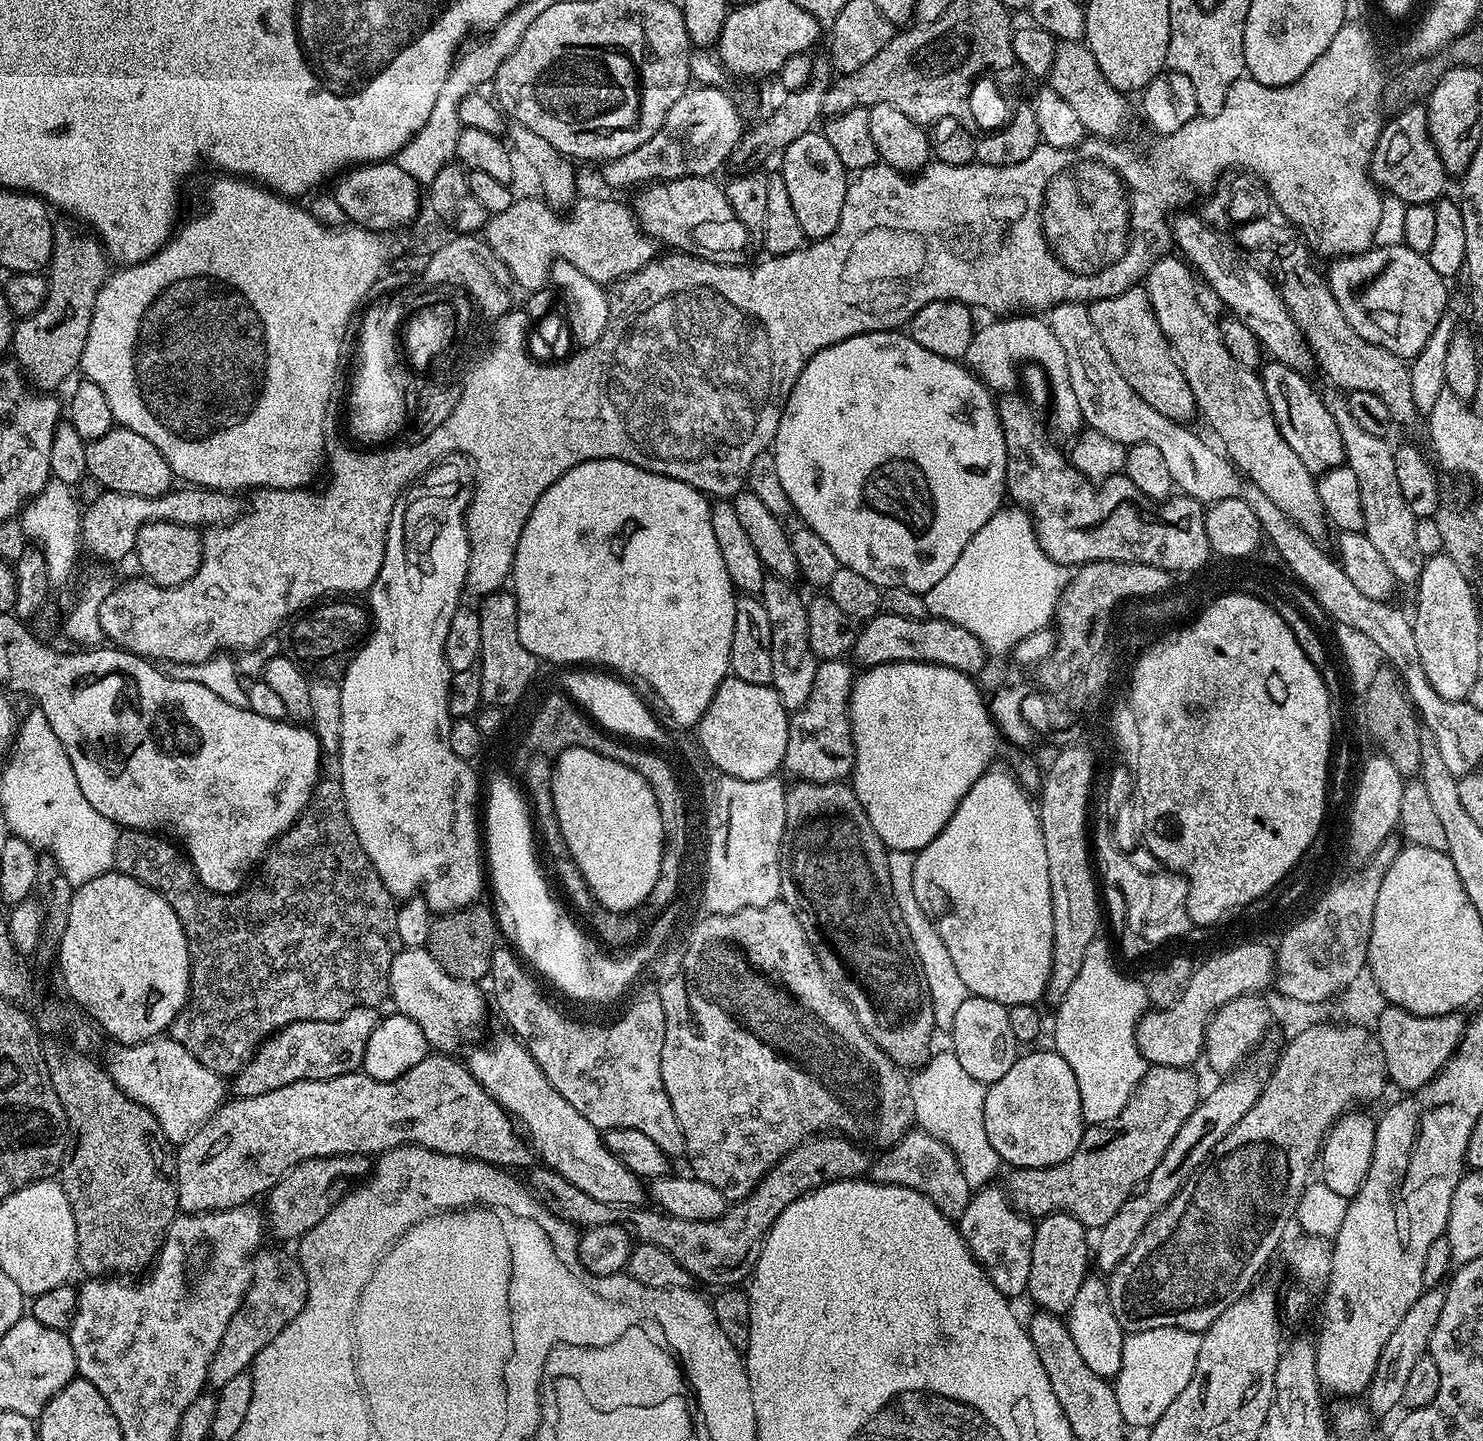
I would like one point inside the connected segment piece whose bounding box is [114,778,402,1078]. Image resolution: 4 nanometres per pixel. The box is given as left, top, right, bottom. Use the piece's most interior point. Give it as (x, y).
(311, 937)

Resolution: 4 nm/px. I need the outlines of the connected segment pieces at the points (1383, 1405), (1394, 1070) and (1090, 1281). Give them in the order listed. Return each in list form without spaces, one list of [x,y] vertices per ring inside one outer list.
[[[1437,1286],[1420,1293],[1420,1297],[1406,1310],[1402,1322],[1398,1322],[1394,1334],[1382,1346],[1382,1354],[1378,1354],[1378,1362],[1374,1366],[1374,1374],[1368,1383],[1366,1407],[1373,1417],[1384,1416],[1391,1408],[1400,1408],[1404,1399],[1402,1393],[1406,1390],[1406,1382],[1414,1370],[1414,1362],[1426,1355],[1428,1343],[1434,1334],[1434,1326],[1438,1326],[1438,1314],[1442,1314],[1444,1305],[1444,1288]]]
[[[1388,1006],[1374,1032],[1380,1038],[1389,1081],[1408,1094],[1415,1094],[1430,1083],[1456,1053],[1466,1027],[1465,1017],[1462,1017],[1460,1012],[1445,1016],[1419,1016],[1410,1014],[1405,1008]]]
[[[1096,1274],[1086,1276],[1082,1286],[1078,1288],[1077,1297],[1071,1303],[1071,1308],[1066,1314],[1066,1323],[1070,1330],[1071,1338],[1077,1343],[1086,1366],[1100,1377],[1113,1379],[1122,1364],[1122,1346],[1126,1335],[1121,1324],[1114,1316],[1110,1303],[1107,1281]]]

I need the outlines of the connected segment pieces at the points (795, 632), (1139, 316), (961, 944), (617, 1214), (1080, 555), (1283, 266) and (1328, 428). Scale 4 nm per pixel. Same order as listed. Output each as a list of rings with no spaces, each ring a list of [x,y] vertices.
[[[768,578],[758,593],[758,599],[762,606],[766,606],[766,615],[770,618],[770,666],[774,669],[771,685],[784,707],[789,710],[800,708],[810,698],[818,663],[814,650],[810,650],[808,605],[805,597],[796,593],[796,586],[786,580]]]
[[[1133,286],[1122,294],[1093,300],[1088,304],[1088,313],[1090,322],[1094,322],[1094,330],[1098,330],[1102,342],[1106,342],[1106,350],[1110,350],[1110,358],[1114,358],[1114,366],[1122,370],[1122,378],[1134,386],[1147,404],[1171,420],[1188,422],[1192,415],[1197,415],[1190,382],[1186,382],[1186,374],[1180,368],[1176,353],[1168,345],[1154,314],[1154,306],[1150,306],[1148,291],[1143,286]]]
[[[989,770],[985,772],[974,786],[962,798],[958,810],[950,818],[950,822],[926,847],[916,853],[914,862],[914,898],[918,898],[918,904],[935,924],[942,942],[946,944],[946,950],[950,950],[950,959],[954,961],[954,967],[962,982],[966,982],[969,993],[982,998],[990,998],[994,1002],[1005,1006],[1013,1004],[1039,1005],[1045,999],[1048,979],[1052,973],[1052,959],[1054,958],[1054,910],[1052,909],[1052,896],[1050,888],[1049,863],[1046,862],[1046,847],[1042,838],[1042,826],[1040,825],[1039,811],[1028,799],[1029,793],[1022,787],[1015,775],[1007,776],[1004,772]]]
[[[839,1134],[807,1136],[802,1143],[791,1148],[756,1183],[756,1189],[750,1194],[746,1194],[744,1200],[735,1201],[716,1220],[703,1220],[702,1222],[690,1222],[682,1218],[674,1218],[648,1206],[607,1204],[598,1198],[590,1198],[590,1194],[586,1194],[582,1190],[578,1190],[578,1186],[566,1182],[566,1178],[559,1176],[555,1170],[543,1166],[536,1166],[531,1169],[533,1172],[529,1174],[528,1180],[526,1179],[526,1184],[552,1215],[559,1220],[564,1220],[567,1224],[575,1226],[577,1229],[583,1230],[594,1226],[602,1226],[603,1224],[625,1225],[639,1243],[653,1244],[662,1250],[666,1250],[666,1254],[673,1256],[692,1275],[693,1281],[699,1282],[701,1280],[704,1284],[716,1284],[715,1286],[736,1286],[751,1277],[752,1270],[756,1267],[758,1258],[762,1254],[764,1239],[766,1239],[769,1230],[774,1226],[778,1214],[782,1214],[782,1210],[786,1210],[786,1206],[790,1206],[790,1202],[802,1198],[814,1188],[821,1188],[823,1184],[829,1184],[835,1180],[854,1180],[863,1177],[869,1171],[870,1155],[868,1156],[868,1152],[864,1148],[867,1147],[861,1146],[857,1141],[849,1140],[847,1136]]]
[[[1028,366],[1022,372],[1022,388],[1024,384],[1024,392],[1028,395],[1028,400],[1023,400],[1020,396],[1012,396],[1016,394],[1004,394],[999,397],[998,407],[1000,410],[1000,421],[1002,422],[1002,434],[1006,438],[1006,482],[1004,483],[1006,489],[1006,496],[1015,507],[1024,509],[1032,518],[1032,527],[1036,534],[1036,542],[1042,546],[1042,550],[1047,556],[1051,558],[1056,564],[1063,564],[1065,566],[1079,566],[1082,564],[1089,564],[1091,560],[1117,560],[1118,562],[1134,562],[1135,564],[1145,564],[1146,566],[1158,566],[1162,570],[1173,574],[1179,572],[1188,572],[1186,574],[1196,574],[1205,567],[1203,565],[1207,562],[1208,556],[1213,555],[1212,547],[1208,541],[1206,534],[1206,522],[1203,515],[1197,514],[1192,522],[1182,522],[1180,520],[1167,520],[1166,517],[1160,516],[1160,512],[1155,503],[1149,500],[1147,496],[1142,494],[1142,490],[1138,490],[1138,486],[1134,486],[1134,482],[1130,482],[1130,478],[1123,474],[1109,476],[1107,480],[1099,481],[1095,484],[1084,475],[1079,467],[1068,464],[1068,460],[1059,452],[1058,449],[1052,445],[1052,440],[1048,437],[1048,432],[1044,429],[1044,424],[1040,421],[1040,416],[1036,413],[1036,408],[1040,408],[1049,403],[1050,389],[1048,386],[1048,376],[1044,373],[1044,369],[1039,366]]]
[[[1229,170],[1216,181],[1210,195],[1212,197],[1209,198],[1203,215],[1217,229],[1233,228],[1237,236],[1235,239],[1245,253],[1276,252],[1276,264],[1280,267],[1280,273],[1274,276],[1275,283],[1294,322],[1304,334],[1304,341],[1314,357],[1315,367],[1320,367],[1326,379],[1345,388],[1350,394],[1369,392],[1377,395],[1386,404],[1393,425],[1414,423],[1418,418],[1418,411],[1414,390],[1411,388],[1409,365],[1400,357],[1390,354],[1390,350],[1374,346],[1374,342],[1366,342],[1366,338],[1362,338],[1362,334],[1358,334],[1358,330],[1354,330],[1354,326],[1346,322],[1334,294],[1328,288],[1325,273],[1321,269],[1319,272],[1312,265],[1312,260],[1308,257],[1309,249],[1303,243],[1280,244],[1288,228],[1290,229],[1290,221],[1272,201],[1272,195],[1263,183],[1247,171]]]
[[[1275,362],[1265,363],[1258,375],[1264,381],[1266,398],[1270,402],[1276,425],[1286,442],[1290,442],[1290,450],[1294,450],[1294,454],[1302,458],[1302,466],[1306,466],[1313,477],[1319,478],[1323,472],[1334,470],[1345,463],[1344,443],[1338,422],[1334,422],[1329,401],[1324,401],[1312,389],[1311,382],[1307,380],[1309,377],[1290,366]]]

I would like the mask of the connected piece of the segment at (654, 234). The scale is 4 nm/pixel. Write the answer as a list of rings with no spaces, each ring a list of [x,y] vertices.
[[[707,176],[665,180],[637,191],[634,211],[640,229],[653,240],[686,256],[698,256],[715,264],[743,265],[748,256],[748,228],[738,222],[723,187]]]

